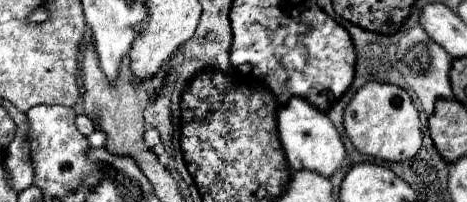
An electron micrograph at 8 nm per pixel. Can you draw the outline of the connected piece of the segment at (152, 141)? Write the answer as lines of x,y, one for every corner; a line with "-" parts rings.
147,129
147,131
145,131
145,143
147,143
147,147
149,147
155,155
161,155
161,153
163,153
163,145
161,145
161,139
159,139
157,129

